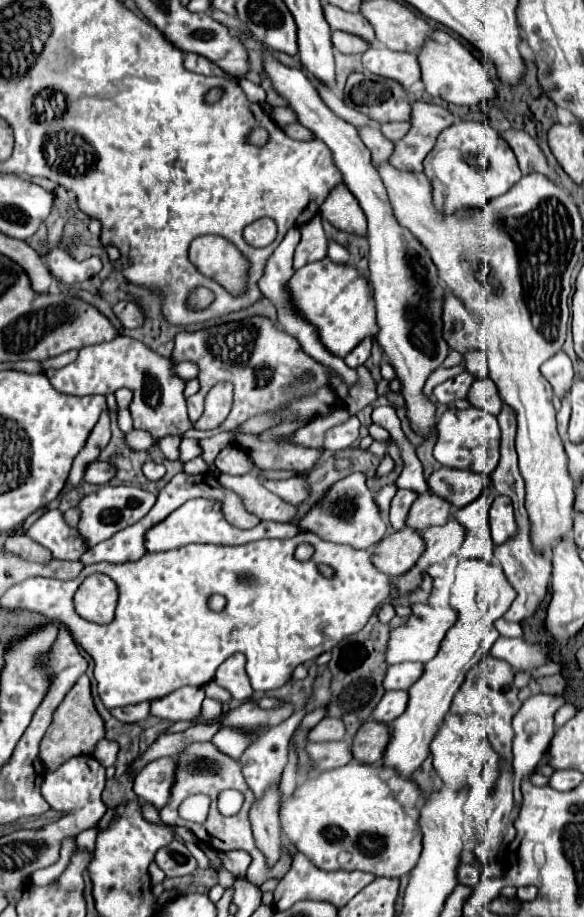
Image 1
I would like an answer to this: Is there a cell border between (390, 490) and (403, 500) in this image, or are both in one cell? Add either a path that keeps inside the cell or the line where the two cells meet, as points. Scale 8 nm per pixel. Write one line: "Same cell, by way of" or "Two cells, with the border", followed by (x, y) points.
Two cells, with the border (390, 527), (389, 511), (391, 501), (393, 500), (393, 497), (395, 497), (395, 495), (397, 494), (398, 488)

